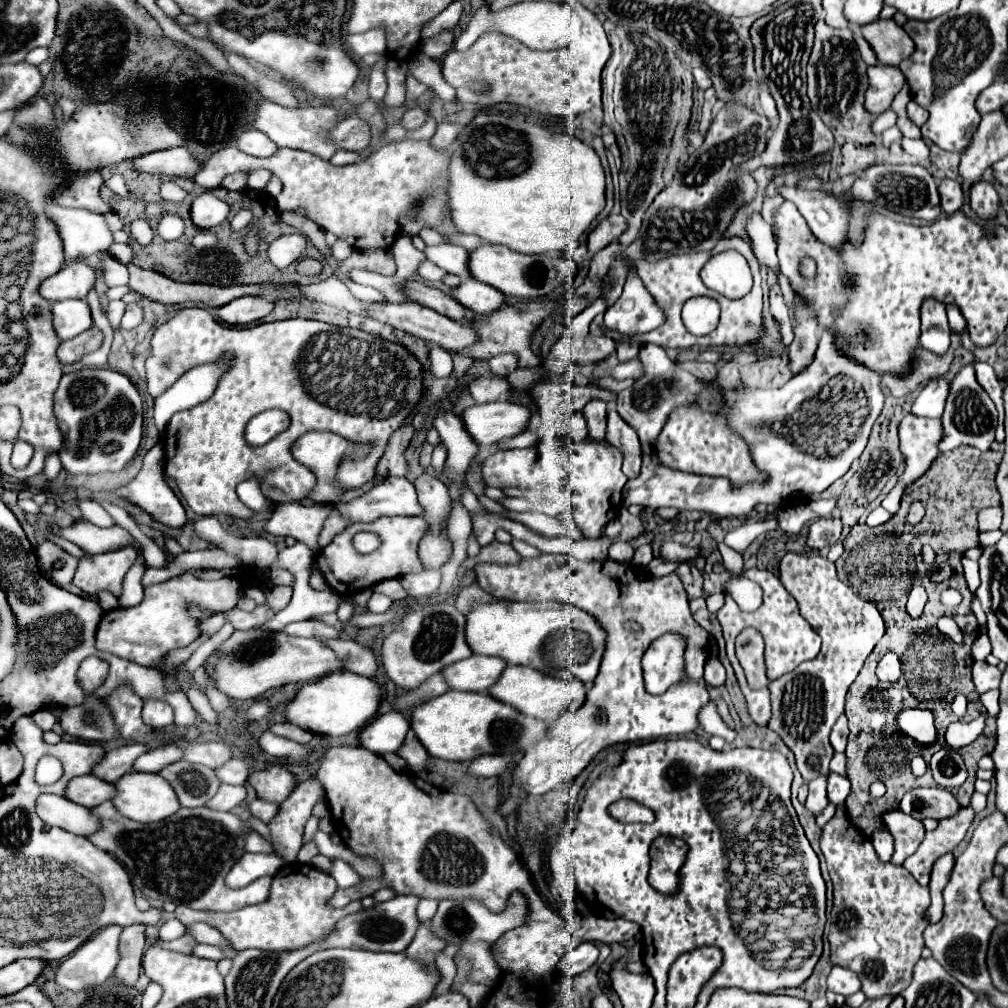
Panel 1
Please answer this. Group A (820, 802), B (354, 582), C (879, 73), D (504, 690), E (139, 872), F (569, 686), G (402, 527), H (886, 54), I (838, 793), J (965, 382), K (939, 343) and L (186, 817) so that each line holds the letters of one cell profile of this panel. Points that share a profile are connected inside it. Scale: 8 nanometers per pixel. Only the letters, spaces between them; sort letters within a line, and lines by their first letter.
A
B G
C
D F
E L
H
I
J
K

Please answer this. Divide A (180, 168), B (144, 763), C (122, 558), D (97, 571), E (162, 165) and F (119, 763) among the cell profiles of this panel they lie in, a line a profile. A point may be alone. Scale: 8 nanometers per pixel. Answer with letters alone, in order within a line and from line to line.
A E
B
C D
F

